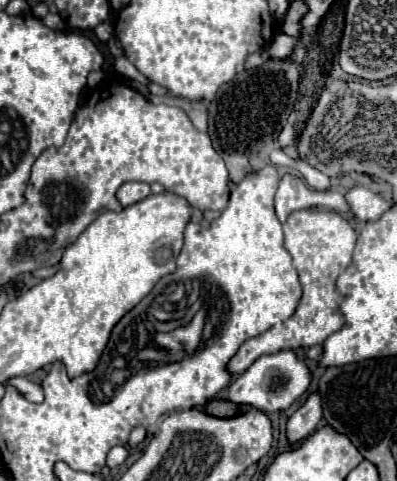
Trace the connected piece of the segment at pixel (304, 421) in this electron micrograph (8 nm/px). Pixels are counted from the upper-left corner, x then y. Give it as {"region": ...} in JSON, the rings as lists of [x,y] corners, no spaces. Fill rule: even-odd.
{"region":[[[313,393],[305,401],[305,405],[301,405],[287,421],[289,443],[293,445],[307,439],[315,431],[319,421],[321,421],[321,399],[317,399],[317,393]]]}

